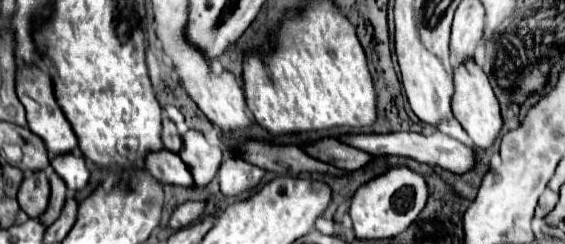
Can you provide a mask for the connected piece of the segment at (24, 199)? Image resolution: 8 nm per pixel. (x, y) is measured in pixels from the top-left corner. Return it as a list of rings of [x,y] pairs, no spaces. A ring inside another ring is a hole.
[[[40,170],[40,174],[26,174],[18,190],[20,208],[30,218],[38,218],[46,210],[48,198],[50,198],[50,186],[48,186],[46,172]]]

